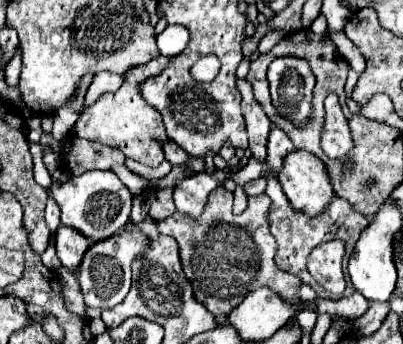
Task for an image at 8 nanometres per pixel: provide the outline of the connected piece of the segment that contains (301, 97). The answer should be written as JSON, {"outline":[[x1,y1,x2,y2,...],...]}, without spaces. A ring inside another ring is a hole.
{"outline":[[280,57,270,63,268,69,272,103,296,125,304,125,312,111,312,89,314,75,308,71,308,63,304,59]]}

